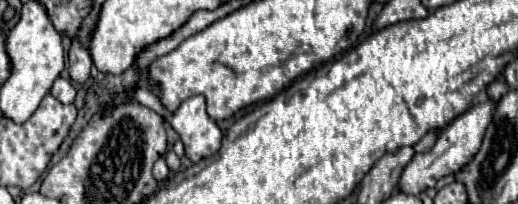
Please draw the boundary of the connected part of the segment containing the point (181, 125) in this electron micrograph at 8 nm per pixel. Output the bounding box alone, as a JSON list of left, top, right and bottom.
[135,86,223,162]

